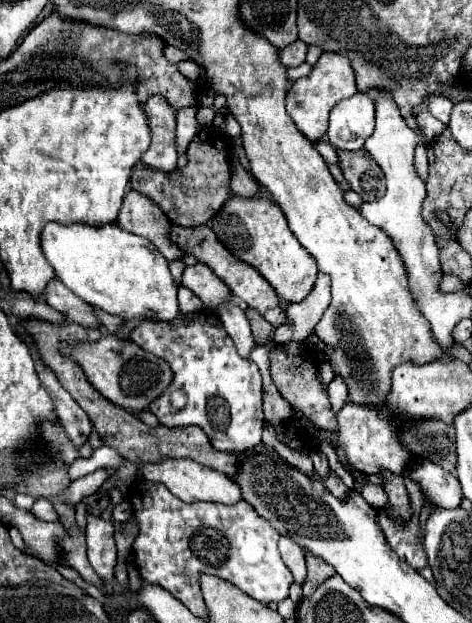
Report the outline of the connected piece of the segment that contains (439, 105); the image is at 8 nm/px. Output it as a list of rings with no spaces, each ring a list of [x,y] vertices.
[[[429,95],[425,103],[427,103],[427,111],[433,117],[437,117],[443,123],[449,123],[449,113],[451,113],[451,107],[453,107],[451,99],[447,99],[443,95]]]

